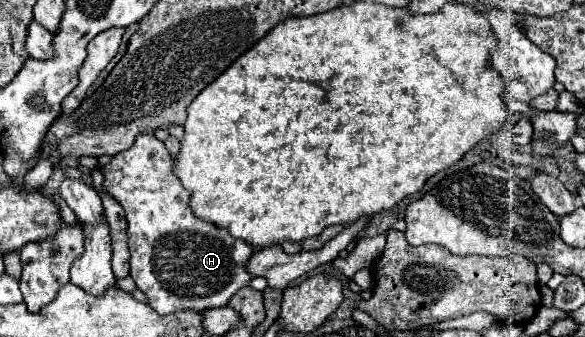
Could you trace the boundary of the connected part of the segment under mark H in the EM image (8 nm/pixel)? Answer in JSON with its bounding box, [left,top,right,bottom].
[103,134,253,314]

